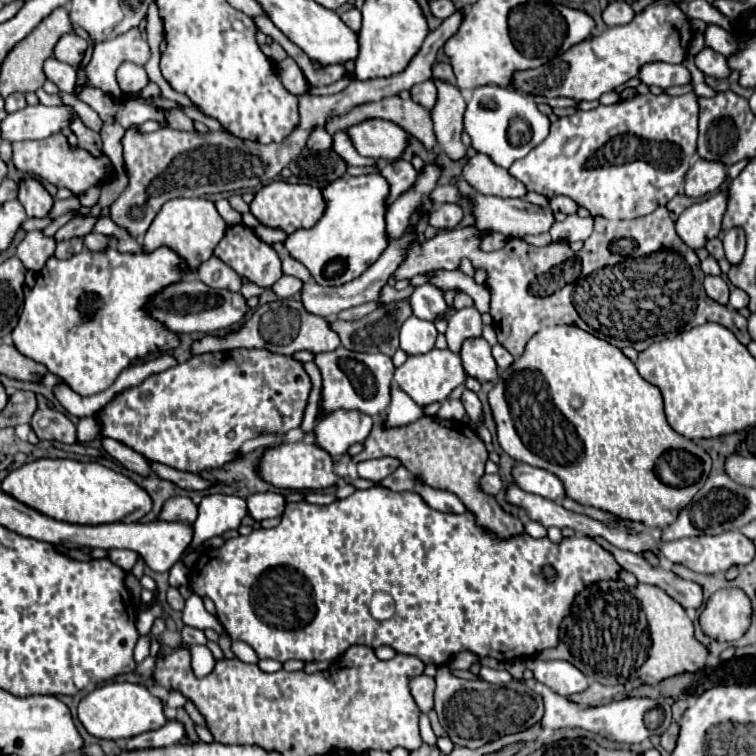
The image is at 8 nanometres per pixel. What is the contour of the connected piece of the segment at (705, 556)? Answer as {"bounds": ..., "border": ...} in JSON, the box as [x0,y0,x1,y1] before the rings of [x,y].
{"bounds":[661,530,755,574],"border":[[[729,530],[721,532],[717,536],[697,536],[697,538],[681,538],[681,540],[671,540],[661,544],[661,554],[677,564],[683,564],[695,572],[701,574],[713,574],[713,572],[725,572],[731,566],[745,566],[753,560],[755,556],[755,546],[753,542],[743,536],[739,530]]]}

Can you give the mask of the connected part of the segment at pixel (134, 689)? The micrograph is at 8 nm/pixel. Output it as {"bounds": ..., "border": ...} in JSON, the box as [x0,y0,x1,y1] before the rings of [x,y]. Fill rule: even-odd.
{"bounds":[77,682,167,740],"border":[[[113,682],[101,688],[95,688],[79,702],[77,718],[81,720],[81,724],[91,736],[105,738],[105,740],[131,738],[131,736],[161,728],[167,722],[161,700],[153,696],[145,686],[129,684],[129,682]]]}

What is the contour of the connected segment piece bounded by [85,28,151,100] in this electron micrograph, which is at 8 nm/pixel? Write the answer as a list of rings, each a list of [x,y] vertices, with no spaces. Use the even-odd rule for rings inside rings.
[[[131,28],[129,32],[107,40],[99,42],[93,48],[93,56],[89,64],[85,66],[85,78],[87,84],[93,88],[101,88],[105,94],[111,94],[117,100],[125,98],[125,92],[117,86],[115,72],[121,62],[137,62],[137,64],[147,64],[151,52],[147,40],[141,38],[139,28]]]

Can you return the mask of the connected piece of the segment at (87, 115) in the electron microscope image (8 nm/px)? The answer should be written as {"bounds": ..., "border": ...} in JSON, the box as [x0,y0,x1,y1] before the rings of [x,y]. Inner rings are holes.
{"bounds":[73,98,103,132],"border":[[[77,98],[77,102],[73,102],[73,110],[77,112],[77,116],[81,118],[81,122],[83,122],[87,128],[91,128],[91,130],[95,130],[95,132],[101,130],[103,122],[101,122],[101,118],[97,116],[97,112],[95,112],[91,106],[87,106],[85,102],[81,102],[81,100]]]}

